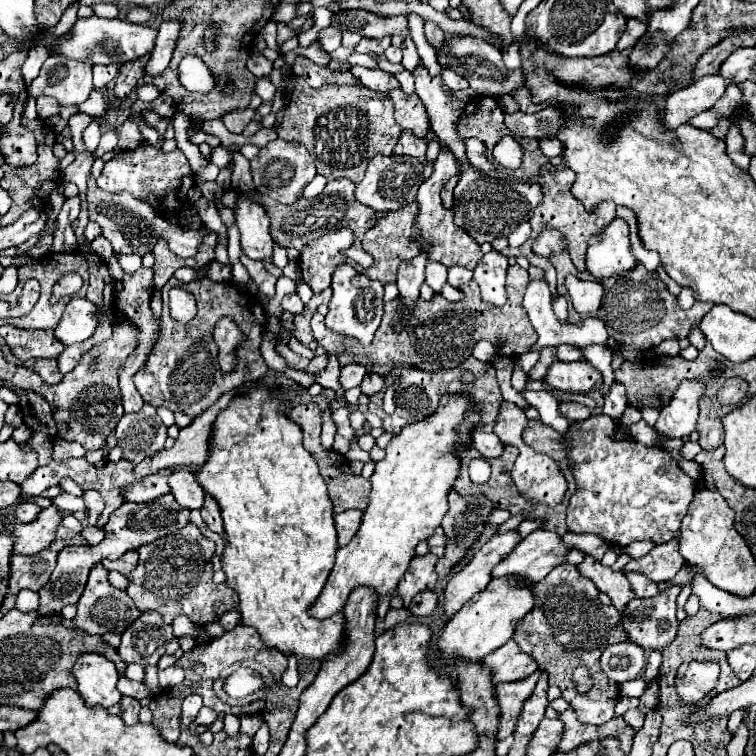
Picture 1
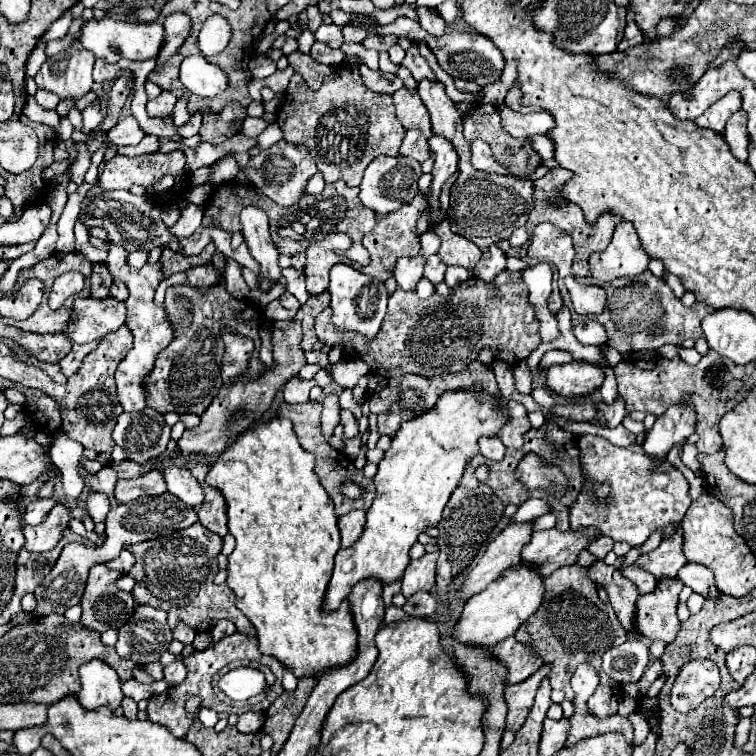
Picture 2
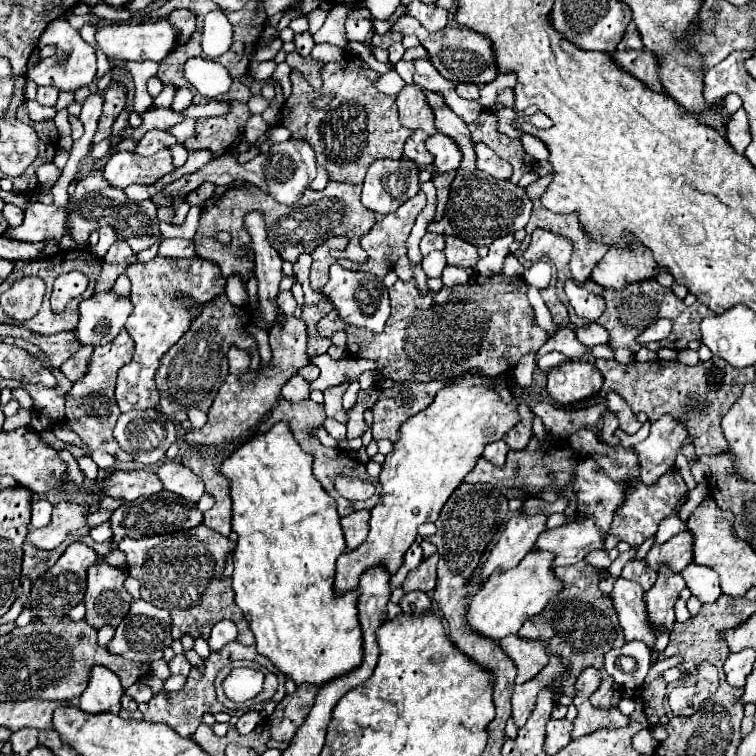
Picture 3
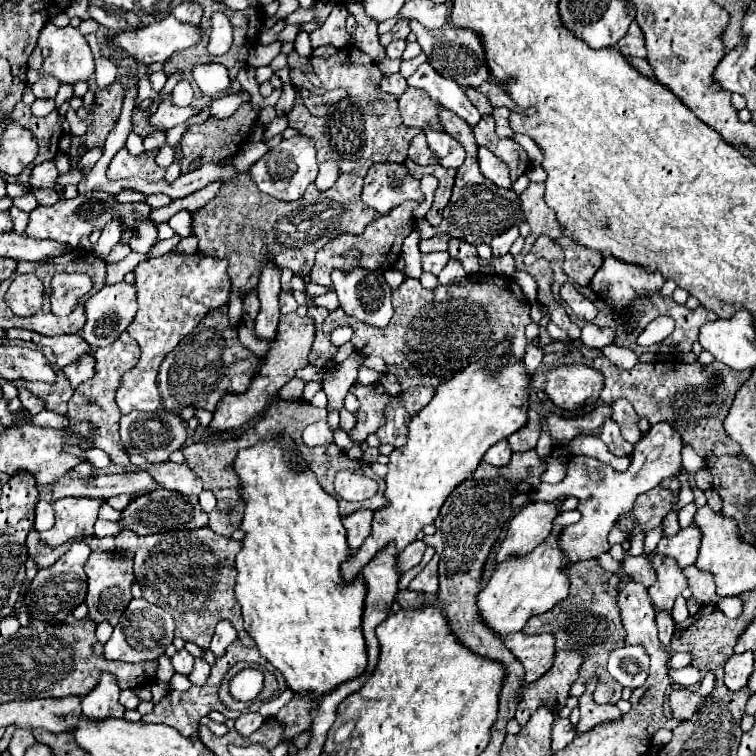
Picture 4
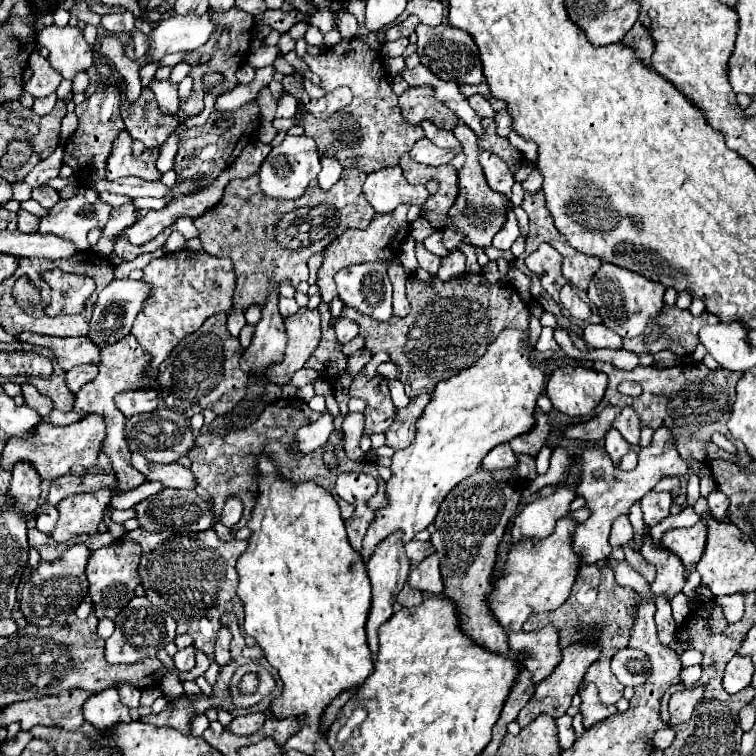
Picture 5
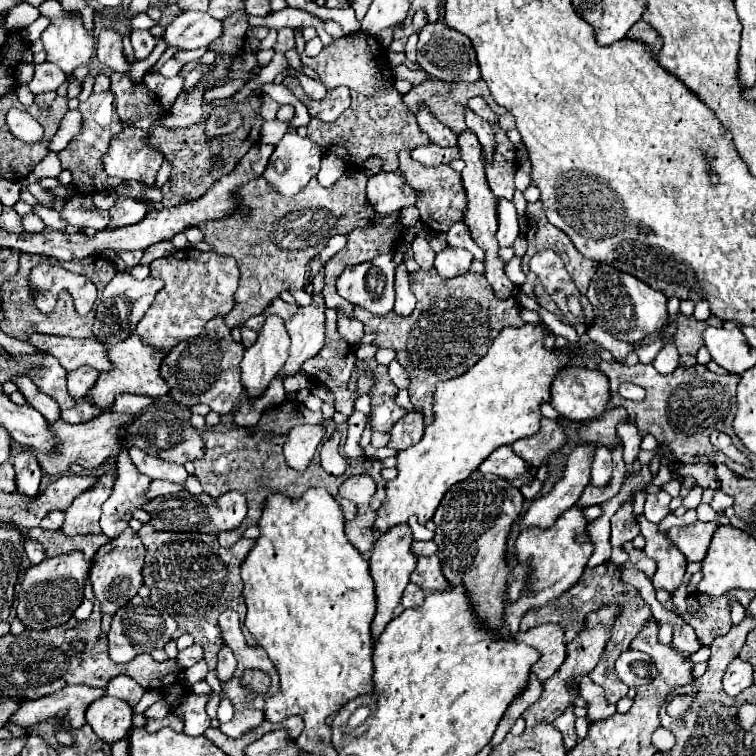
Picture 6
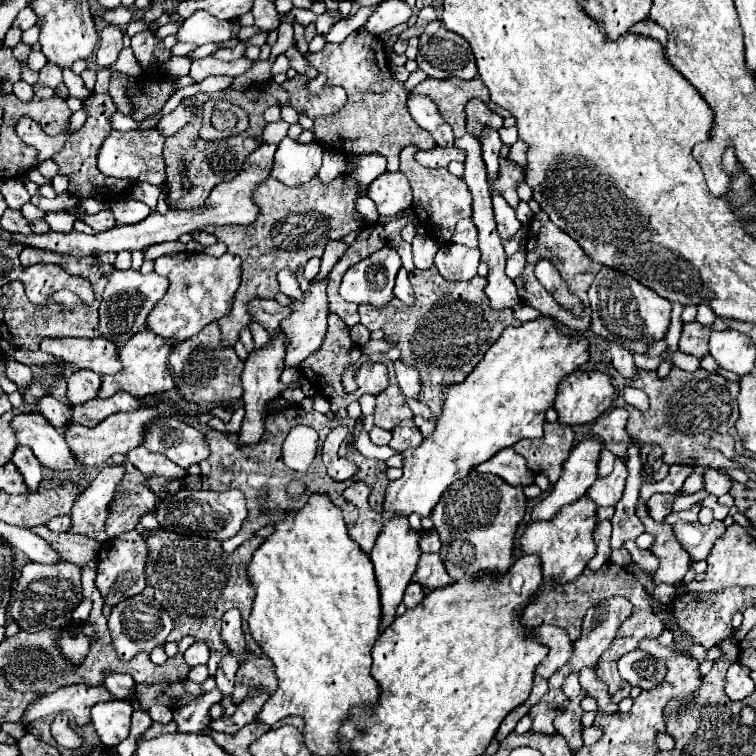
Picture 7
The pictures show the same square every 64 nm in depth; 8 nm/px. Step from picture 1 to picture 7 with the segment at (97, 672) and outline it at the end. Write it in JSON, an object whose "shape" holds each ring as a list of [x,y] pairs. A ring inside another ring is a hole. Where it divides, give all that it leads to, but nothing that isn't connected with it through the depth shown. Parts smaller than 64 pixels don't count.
{"shape":[[[108,700],[92,706],[92,724],[108,748],[118,746],[128,736],[132,712],[134,708],[126,700]]]}

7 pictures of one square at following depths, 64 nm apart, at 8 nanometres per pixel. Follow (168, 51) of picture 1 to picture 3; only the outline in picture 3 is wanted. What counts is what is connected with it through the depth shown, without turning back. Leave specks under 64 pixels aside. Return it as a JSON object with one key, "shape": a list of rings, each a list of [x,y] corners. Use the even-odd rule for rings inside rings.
{"shape":[[[174,10],[168,20],[172,22],[172,26],[176,26],[180,30],[180,46],[190,38],[190,34],[196,28],[196,18],[190,10]]]}

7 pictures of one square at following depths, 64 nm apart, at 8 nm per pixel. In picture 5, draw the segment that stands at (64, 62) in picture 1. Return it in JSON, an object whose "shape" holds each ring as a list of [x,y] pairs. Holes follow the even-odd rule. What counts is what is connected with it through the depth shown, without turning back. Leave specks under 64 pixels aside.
{"shape":[[[46,26],[37,36],[41,47],[48,48],[48,62],[66,80],[72,80],[78,72],[86,72],[92,66],[92,48],[76,26]]]}

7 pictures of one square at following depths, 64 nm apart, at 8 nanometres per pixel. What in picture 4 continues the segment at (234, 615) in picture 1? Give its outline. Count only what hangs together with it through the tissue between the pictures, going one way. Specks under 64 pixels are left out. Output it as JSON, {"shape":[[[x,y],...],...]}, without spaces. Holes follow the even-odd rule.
{"shape":[[[222,620],[216,630],[214,630],[214,636],[212,636],[212,642],[210,642],[210,650],[216,654],[216,656],[222,656],[226,646],[232,644],[236,640],[236,628],[232,626],[232,622],[228,620]]]}

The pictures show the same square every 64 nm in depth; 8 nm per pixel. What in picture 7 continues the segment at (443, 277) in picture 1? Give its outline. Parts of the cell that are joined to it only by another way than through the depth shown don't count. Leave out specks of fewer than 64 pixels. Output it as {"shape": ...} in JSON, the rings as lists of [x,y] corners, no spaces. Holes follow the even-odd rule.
{"shape":[[[418,234],[414,240],[412,240],[412,252],[414,252],[414,264],[416,268],[420,270],[426,270],[434,264],[434,256],[438,252],[434,240],[426,234]]]}

